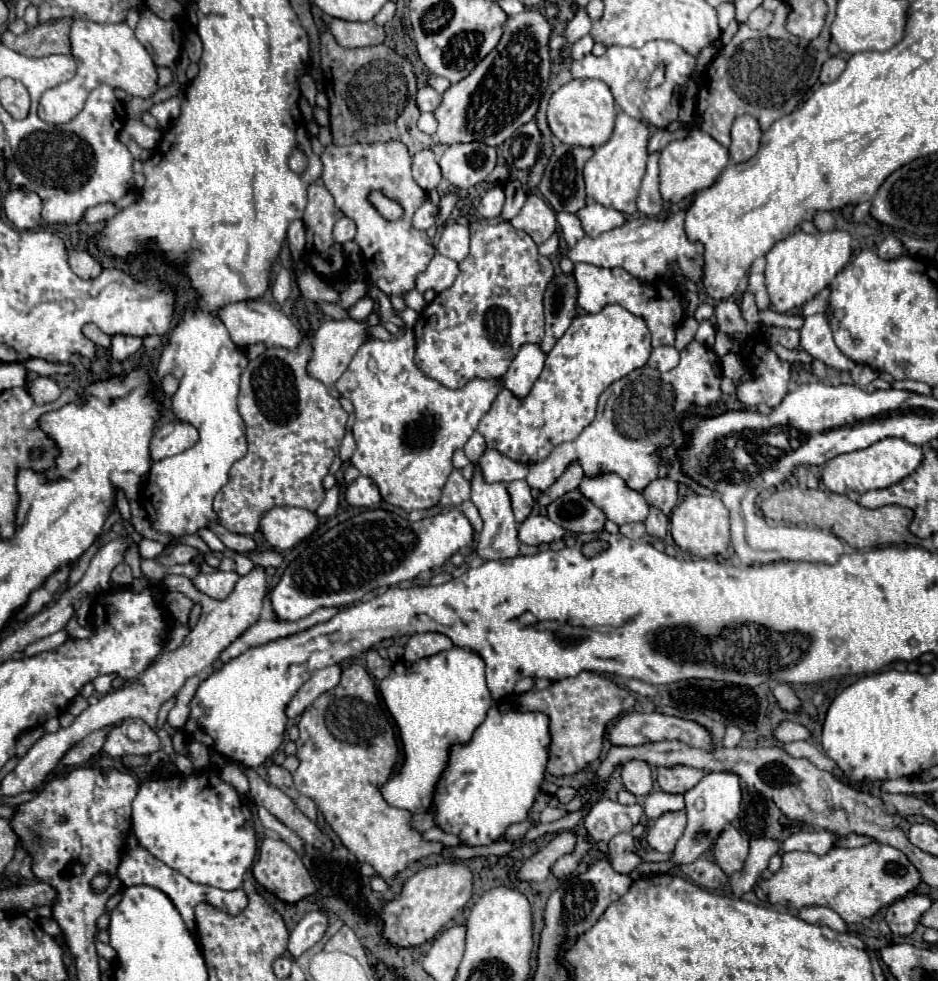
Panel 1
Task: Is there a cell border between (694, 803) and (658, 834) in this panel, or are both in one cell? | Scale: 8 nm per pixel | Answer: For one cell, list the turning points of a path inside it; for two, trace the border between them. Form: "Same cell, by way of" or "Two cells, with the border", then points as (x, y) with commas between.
Two cells, with the border (671, 854), (675, 850), (675, 847), (677, 846), (679, 839), (683, 836), (683, 833), (685, 832), (687, 826), (687, 816), (686, 811), (684, 810)

